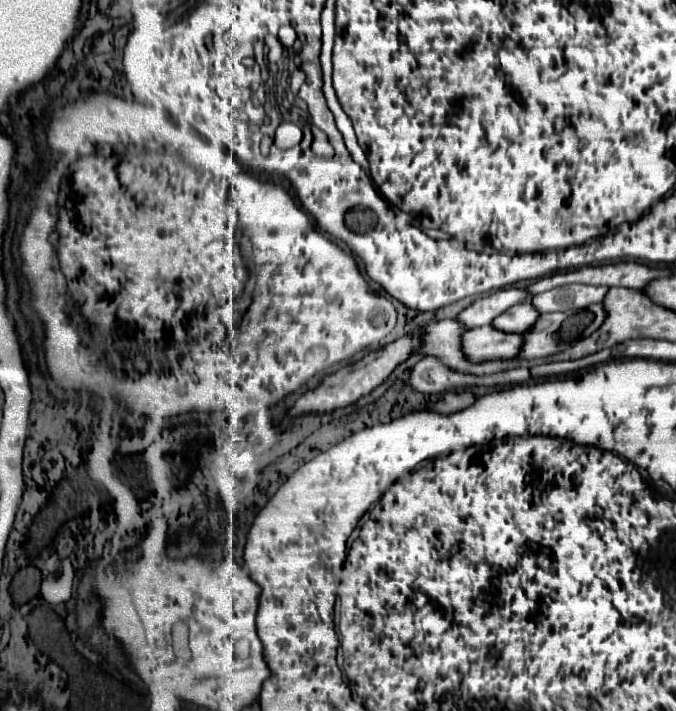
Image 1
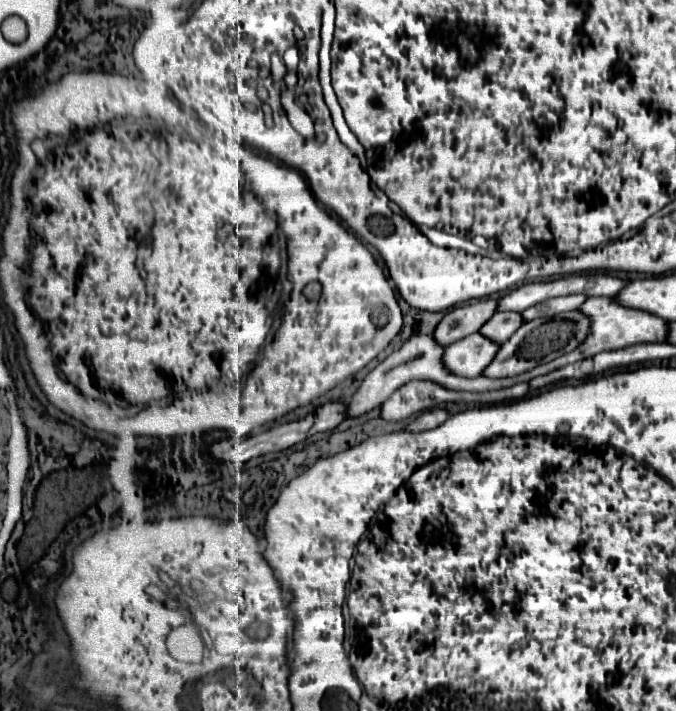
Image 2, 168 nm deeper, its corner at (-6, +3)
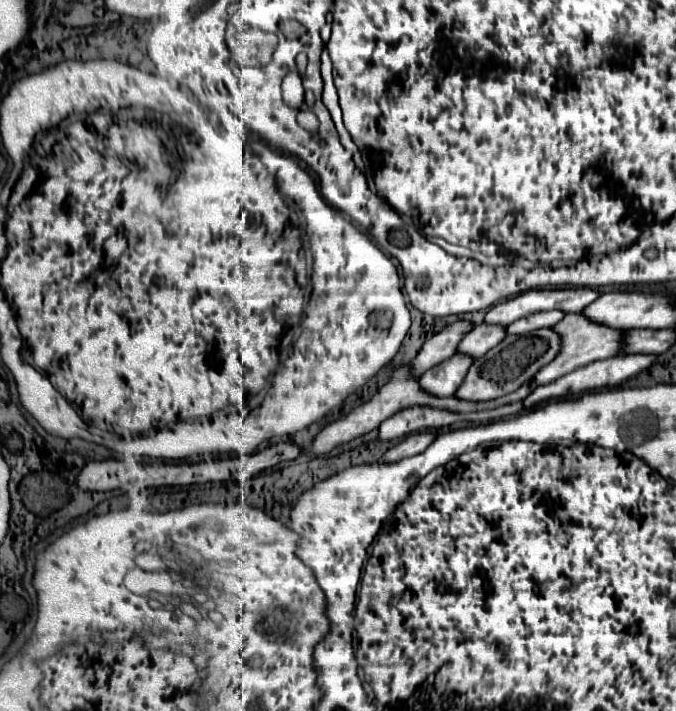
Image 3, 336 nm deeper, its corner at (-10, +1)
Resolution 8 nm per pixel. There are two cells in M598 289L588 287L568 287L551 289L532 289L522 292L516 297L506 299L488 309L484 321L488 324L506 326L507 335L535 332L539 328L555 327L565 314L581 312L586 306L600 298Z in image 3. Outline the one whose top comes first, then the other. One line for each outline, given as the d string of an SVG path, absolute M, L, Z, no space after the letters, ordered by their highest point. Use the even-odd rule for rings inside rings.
M568 287L532 289L506 299L488 309L484 321L488 324L509 326L515 320L536 312L562 309L565 314L581 312L600 298L598 289Z
M555 309L550 311L536 312L529 314L529 316L523 316L522 319L515 320L514 323L506 327L507 335L535 332L539 328L555 327L565 313L562 309Z

